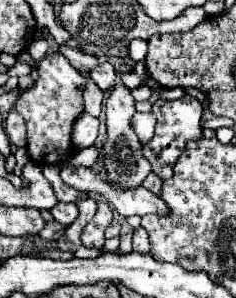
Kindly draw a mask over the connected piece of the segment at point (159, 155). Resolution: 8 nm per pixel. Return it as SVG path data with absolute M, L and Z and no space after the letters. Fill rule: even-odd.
M184 95L182 99L176 99L176 101L168 101L168 99L158 99L154 105L152 105L152 115L156 117L156 131L154 131L154 137L152 141L148 141L144 145L144 157L150 161L152 165L152 173L158 175L160 179L170 179L172 177L172 169L178 161L178 157L184 153L186 149L186 143L188 141L198 141L202 139L202 125L200 125L200 119L202 119L202 105L196 97L192 95Z

